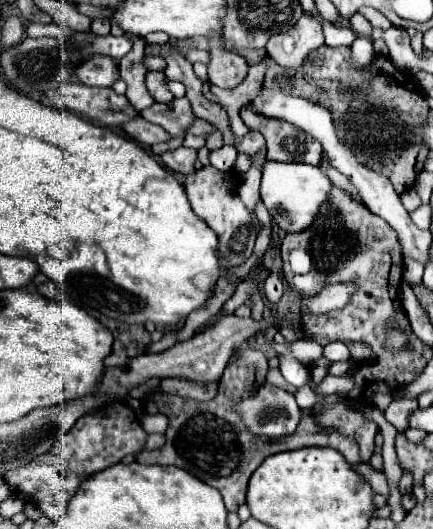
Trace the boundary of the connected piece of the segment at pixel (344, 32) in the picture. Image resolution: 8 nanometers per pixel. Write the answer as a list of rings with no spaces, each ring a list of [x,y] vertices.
[[[322,21],[322,27],[324,27],[324,35],[326,35],[326,45],[330,45],[330,47],[338,47],[338,45],[346,45],[348,47],[356,39],[354,31],[350,31],[348,27],[338,29],[336,25],[332,25],[328,21]]]

